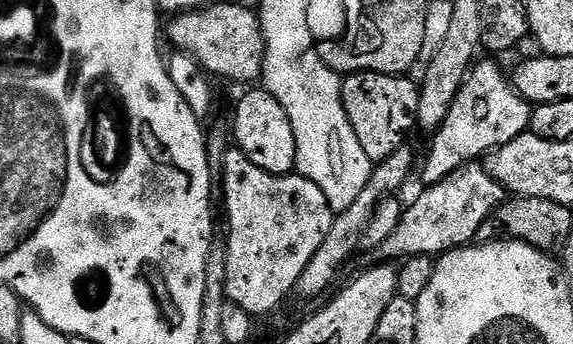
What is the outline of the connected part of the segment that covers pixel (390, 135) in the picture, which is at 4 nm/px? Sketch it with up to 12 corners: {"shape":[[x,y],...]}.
{"shape":[[354,71],[340,92],[373,163],[417,130],[420,88],[404,75]]}

